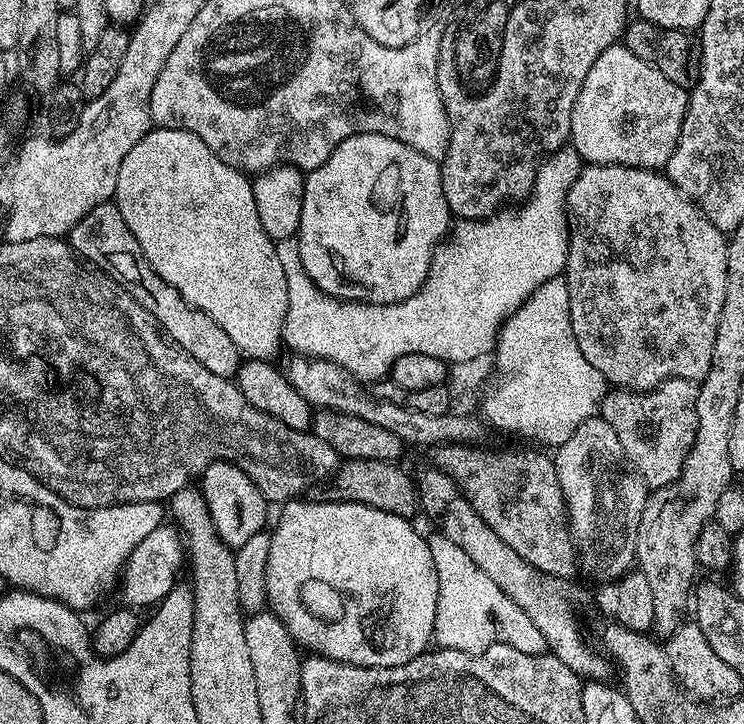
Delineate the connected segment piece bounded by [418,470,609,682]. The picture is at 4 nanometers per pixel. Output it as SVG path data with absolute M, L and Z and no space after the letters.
M431 470L425 474L421 480L418 480L418 495L420 498L419 511L425 512L434 523L437 524L439 531L454 546L460 549L470 557L470 562L506 594L538 626L542 638L546 638L546 646L551 655L557 656L570 670L574 670L576 675L588 682L604 682L608 677L609 661L603 655L599 656L594 649L588 648L584 641L584 636L580 633L580 624L576 621L576 608L572 605L572 596L563 588L566 584L565 577L551 576L526 562L526 558L521 558L474 510L474 506L462 493L460 488L445 472Z

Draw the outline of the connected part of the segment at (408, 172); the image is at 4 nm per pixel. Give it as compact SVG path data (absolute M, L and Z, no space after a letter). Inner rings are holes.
M363 132L346 138L320 166L305 175L298 233L302 266L322 291L339 300L397 304L412 296L428 276L436 245L449 232L450 213L446 194L442 194L439 163L394 138L386 138L386 134Z

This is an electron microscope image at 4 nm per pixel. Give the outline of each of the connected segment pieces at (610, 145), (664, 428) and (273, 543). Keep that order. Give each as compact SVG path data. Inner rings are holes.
M623 43L611 44L606 50L602 50L602 54L598 54L598 62L590 66L590 74L586 74L582 90L578 90L578 98L574 102L570 118L571 147L576 149L581 161L588 164L621 164L631 168L663 169L678 146L682 122L688 109L688 97L686 89L670 82L666 74L642 62L642 58L630 54Z
M667 380L647 392L616 388L604 393L598 414L614 426L614 434L618 434L618 442L622 442L629 464L649 489L672 484L680 477L686 454L690 454L696 437L697 391L697 385L691 380Z
M293 498L281 508L284 509L280 512L280 521L277 522L276 529L271 529L270 532L269 558L265 566L266 604L283 622L289 635L301 649L309 648L307 651L317 656L327 656L329 660L363 668L402 666L429 651L434 640L432 630L436 613L437 574L434 570L434 558L430 558L427 539L416 533L412 520L403 520L398 514L390 514L386 510L378 510L365 504L316 504L307 498Z

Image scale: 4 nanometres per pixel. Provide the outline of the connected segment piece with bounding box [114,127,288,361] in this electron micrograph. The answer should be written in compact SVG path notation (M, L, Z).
M153 127L145 132L144 137L122 158L121 169L118 170L117 188L114 197L114 203L117 210L126 218L126 226L130 226L130 234L138 238L138 246L143 259L147 260L148 265L158 273L170 286L182 294L182 298L192 308L197 308L206 313L226 334L230 334L230 342L238 346L238 350L247 359L271 361L272 356L276 356L282 349L284 338L284 323L286 322L286 310L288 309L288 291L286 290L286 270L282 270L282 262L278 262L277 241L266 234L262 226L262 218L258 218L258 206L254 202L254 190L252 189L252 180L241 169L232 168L226 162L215 156L206 143L198 138L197 134L188 132L184 128L160 128Z

